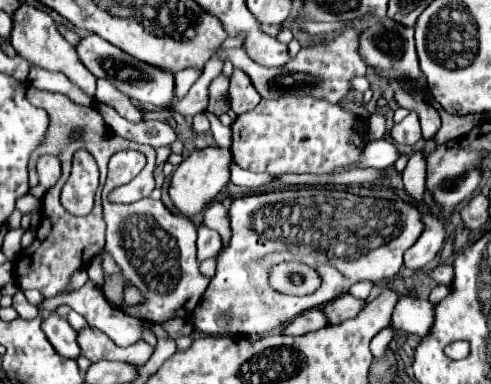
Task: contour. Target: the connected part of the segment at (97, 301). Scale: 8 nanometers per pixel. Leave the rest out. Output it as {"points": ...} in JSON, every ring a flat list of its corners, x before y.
{"points":[[87,281,77,291,45,299,41,307,47,311,55,311,63,303,71,305,71,309,83,315,91,327,107,333,117,345,125,347,141,339,141,321,137,317,121,313,111,303,107,303,101,291,97,291,91,281]]}

